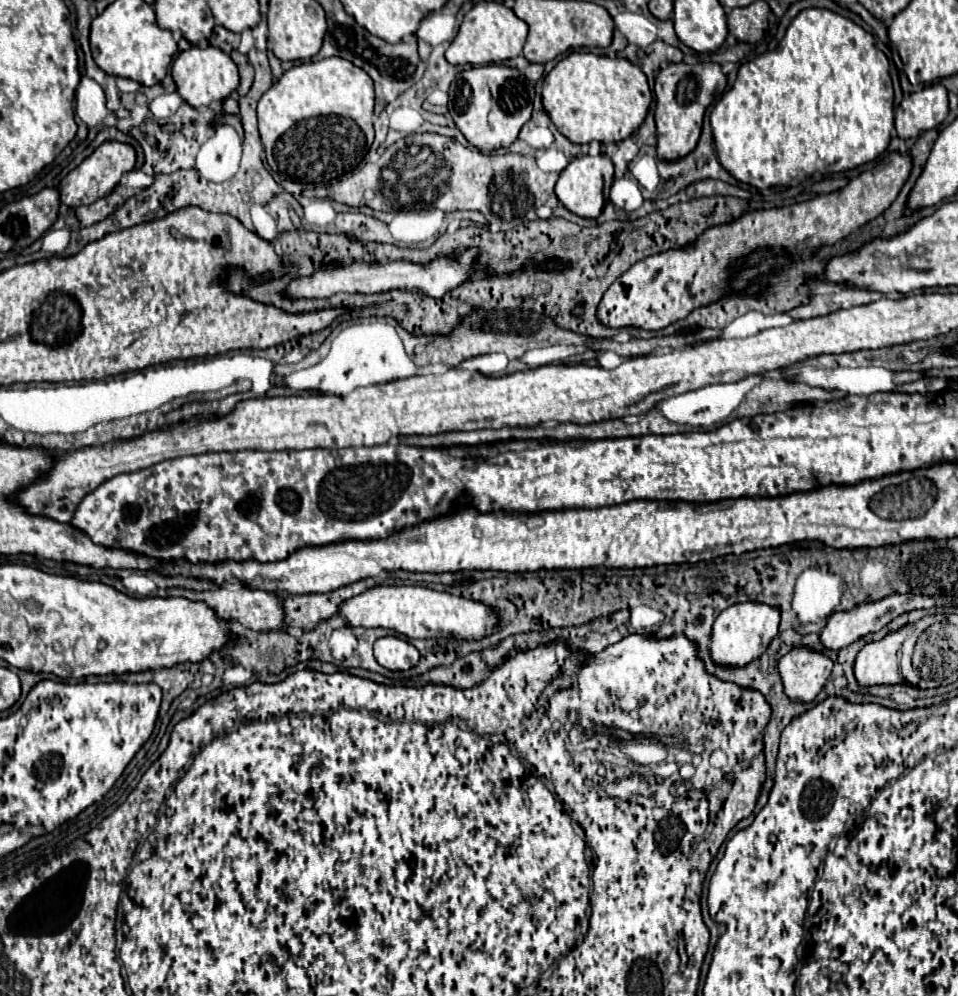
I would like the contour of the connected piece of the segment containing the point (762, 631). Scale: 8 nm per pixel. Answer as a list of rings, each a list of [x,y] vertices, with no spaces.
[[[737,603],[727,607],[719,613],[713,623],[711,639],[709,639],[709,653],[713,663],[721,667],[747,667],[763,655],[771,639],[779,633],[779,609],[769,607],[765,603]]]

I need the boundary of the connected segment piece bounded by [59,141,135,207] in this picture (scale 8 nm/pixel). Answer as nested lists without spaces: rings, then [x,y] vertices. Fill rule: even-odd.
[[[103,143],[95,149],[91,157],[87,157],[79,167],[75,167],[61,183],[59,183],[59,195],[61,203],[67,207],[79,207],[79,205],[91,205],[93,201],[105,197],[113,191],[113,187],[121,181],[121,177],[135,167],[135,151],[131,145],[123,143]]]

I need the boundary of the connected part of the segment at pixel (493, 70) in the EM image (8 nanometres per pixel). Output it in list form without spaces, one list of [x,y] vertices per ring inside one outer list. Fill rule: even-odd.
[[[483,65],[463,71],[449,89],[449,113],[467,137],[469,145],[479,151],[497,151],[509,147],[533,111],[535,89],[517,69],[507,65]]]

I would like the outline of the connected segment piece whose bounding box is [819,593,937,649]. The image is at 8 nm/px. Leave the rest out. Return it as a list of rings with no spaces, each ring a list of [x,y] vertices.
[[[895,593],[895,595],[889,595],[889,597],[885,597],[885,599],[877,601],[877,603],[861,603],[861,605],[857,605],[851,611],[835,611],[829,617],[827,625],[823,627],[823,631],[819,635],[821,637],[821,645],[825,649],[843,649],[843,647],[855,643],[857,639],[861,639],[861,637],[865,637],[869,633],[881,631],[881,627],[885,627],[889,621],[893,621],[895,617],[899,617],[903,613],[909,613],[913,609],[929,609],[933,605],[937,605],[937,601],[933,597],[923,597],[923,595],[897,595]]]

